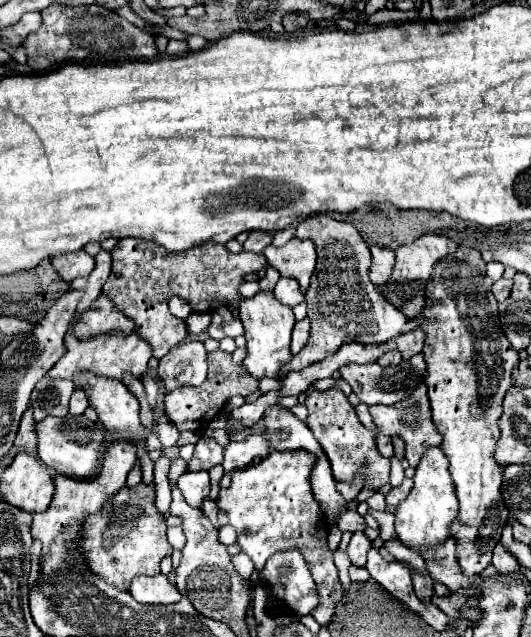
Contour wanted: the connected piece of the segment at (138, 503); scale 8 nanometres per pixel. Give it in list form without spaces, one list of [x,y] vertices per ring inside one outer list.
[[[138,484],[136,488],[122,488],[96,516],[88,516],[84,550],[90,568],[108,578],[108,584],[116,588],[128,590],[128,584],[136,574],[160,574],[160,560],[172,552],[172,546],[166,540],[164,516],[158,514],[154,506],[154,486]]]

